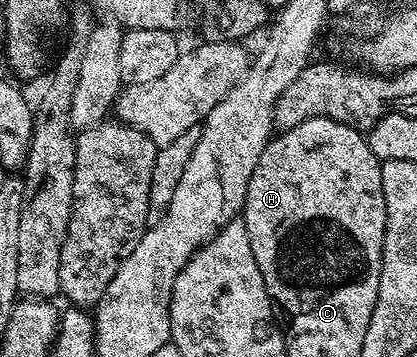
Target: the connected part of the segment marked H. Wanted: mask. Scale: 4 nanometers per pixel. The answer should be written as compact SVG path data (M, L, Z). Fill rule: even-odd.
M331 118L304 120L304 124L296 124L296 128L283 130L277 136L271 137L260 156L258 167L248 180L246 204L240 211L241 221L246 223L248 240L252 244L252 256L256 256L260 272L266 275L266 290L271 299L275 294L282 294L282 278L290 278L290 282L294 282L294 278L302 278L302 282L358 282L358 306L370 306L370 302L377 302L386 214L384 188L381 187L381 168L382 162L367 144L363 131L355 130L348 124L340 124ZM322 250L338 250L338 254L346 258L346 266L338 266L338 270L342 270L342 278L334 278L334 262L322 262Z

